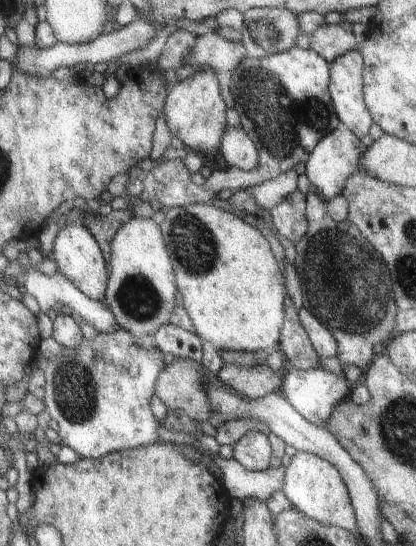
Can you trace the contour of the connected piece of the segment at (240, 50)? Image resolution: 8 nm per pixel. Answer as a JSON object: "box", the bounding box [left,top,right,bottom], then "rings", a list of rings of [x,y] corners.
{"box":[184,32,248,72],"rings":[[[216,32],[199,35],[184,64],[209,65],[217,72],[232,71],[246,58],[248,51],[240,42],[232,42]]]}

